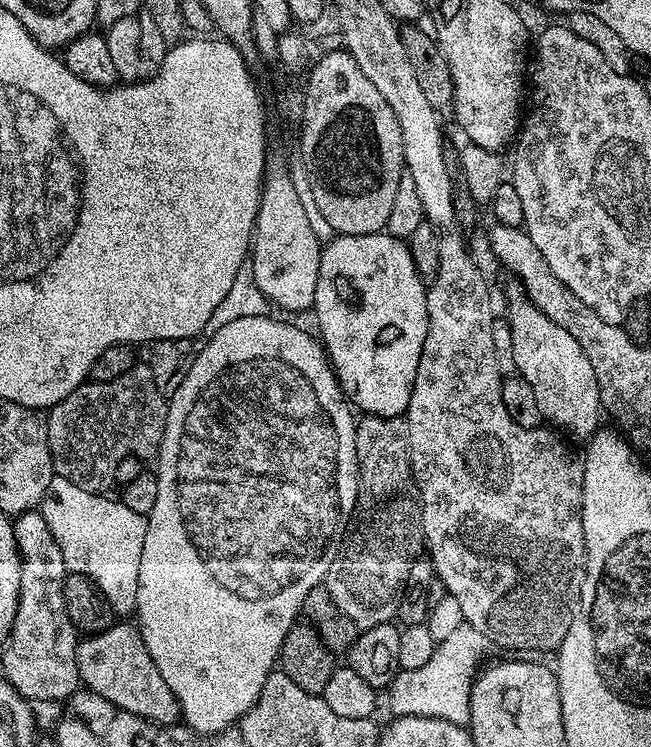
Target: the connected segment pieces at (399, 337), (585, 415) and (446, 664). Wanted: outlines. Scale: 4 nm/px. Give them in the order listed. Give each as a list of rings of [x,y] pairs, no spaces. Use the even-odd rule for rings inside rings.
[[[387,231],[373,236],[333,235],[320,250],[318,290],[314,290],[311,311],[316,312],[319,339],[349,405],[356,410],[361,408],[361,413],[370,416],[403,417],[410,406],[418,358],[428,329],[426,281],[418,274],[407,243],[388,235]]]
[[[519,282],[511,283],[505,286],[504,296],[508,299],[506,327],[511,333],[510,360],[516,363],[515,371],[530,382],[540,415],[549,425],[557,424],[552,426],[565,428],[572,436],[591,437],[601,427],[602,405],[598,378],[594,378],[590,358],[586,358],[582,346],[578,346],[562,326],[550,322],[550,318],[530,302]]]
[[[466,623],[458,626],[458,630],[453,630],[448,637],[437,643],[430,662],[418,666],[418,670],[400,670],[393,675],[386,692],[388,704],[392,707],[391,715],[425,716],[461,726],[467,725],[472,681],[481,667],[480,659],[484,656],[484,648],[486,649],[486,641],[481,632]]]

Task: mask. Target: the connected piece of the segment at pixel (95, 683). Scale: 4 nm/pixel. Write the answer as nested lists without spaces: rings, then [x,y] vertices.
[[[117,622],[110,630],[85,635],[77,643],[76,657],[80,682],[87,691],[102,694],[106,702],[114,702],[114,706],[156,726],[172,726],[168,724],[181,719],[180,704],[170,686],[166,686],[166,678],[158,674],[158,666],[154,666],[154,658],[150,658],[146,642],[142,642],[139,627]]]

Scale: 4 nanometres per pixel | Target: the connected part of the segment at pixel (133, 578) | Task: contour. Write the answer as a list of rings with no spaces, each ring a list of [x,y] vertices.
[[[53,475],[38,511],[46,518],[46,526],[50,526],[50,534],[54,534],[58,550],[62,550],[65,569],[69,573],[77,572],[90,577],[98,586],[98,590],[102,590],[102,594],[117,614],[135,613],[138,598],[138,566],[142,563],[142,546],[146,542],[148,529],[146,517],[134,513],[120,498],[111,500],[108,494],[87,492],[82,490],[82,486],[74,486],[74,482],[58,475]]]

